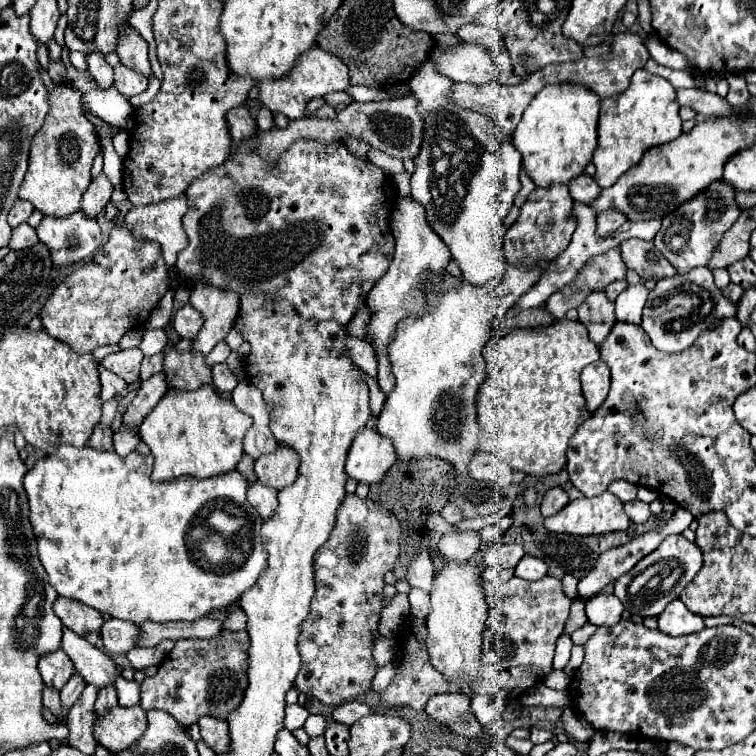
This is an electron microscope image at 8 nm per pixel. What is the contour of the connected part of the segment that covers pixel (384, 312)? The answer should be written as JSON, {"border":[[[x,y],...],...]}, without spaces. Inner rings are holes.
{"border":[[[411,196],[399,198],[391,214],[391,232],[397,240],[393,262],[387,274],[383,276],[383,280],[379,280],[367,296],[367,306],[373,312],[367,330],[375,348],[379,388],[383,390],[383,394],[389,394],[391,388],[395,386],[395,376],[391,376],[391,364],[387,360],[387,344],[391,340],[395,324],[401,318],[421,316],[427,312],[423,284],[427,282],[431,272],[445,272],[445,266],[451,260],[451,252],[447,252],[447,244],[443,244],[443,240],[439,240],[439,236],[431,232],[431,226],[427,224],[427,212],[423,212],[423,204],[419,204],[417,200],[411,200]]]}

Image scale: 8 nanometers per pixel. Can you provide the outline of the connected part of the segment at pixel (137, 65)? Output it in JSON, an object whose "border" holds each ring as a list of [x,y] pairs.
{"border":[[[127,28],[127,32],[121,32],[117,38],[117,56],[121,58],[121,62],[129,68],[133,68],[135,72],[145,74],[147,78],[153,74],[151,72],[151,64],[147,58],[147,42],[143,40],[143,36],[135,30],[135,28]]]}

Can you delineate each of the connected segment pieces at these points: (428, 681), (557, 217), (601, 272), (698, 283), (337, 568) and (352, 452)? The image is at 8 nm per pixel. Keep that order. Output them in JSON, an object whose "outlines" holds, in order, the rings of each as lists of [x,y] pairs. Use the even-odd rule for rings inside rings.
{"outlines":[[[[409,616],[401,632],[397,634],[399,650],[395,656],[395,678],[391,680],[389,688],[379,694],[379,702],[383,708],[403,708],[411,706],[413,710],[423,710],[427,700],[435,694],[455,694],[455,688],[447,684],[447,676],[441,676],[441,672],[435,672],[431,668],[431,660],[427,656],[427,626],[423,618]]],[[[553,184],[551,188],[535,188],[527,202],[521,206],[521,214],[517,222],[507,230],[503,252],[507,262],[523,260],[527,264],[539,260],[539,258],[553,258],[567,248],[573,232],[575,232],[575,218],[571,216],[571,196],[565,184]]],[[[613,248],[611,252],[593,256],[581,270],[579,276],[565,288],[565,292],[555,292],[547,302],[545,308],[557,318],[565,318],[569,308],[577,308],[585,296],[593,290],[605,290],[607,284],[615,280],[623,280],[627,272],[627,266],[621,260],[619,248]]],[[[695,268],[683,276],[663,278],[657,282],[657,286],[649,292],[647,304],[643,308],[641,326],[657,350],[683,352],[695,344],[699,334],[715,328],[715,324],[721,324],[725,318],[737,318],[737,312],[739,306],[723,296],[723,290],[715,286],[711,270]]],[[[345,494],[343,504],[337,510],[337,522],[329,540],[319,548],[315,556],[315,596],[311,600],[311,612],[301,624],[299,634],[299,654],[301,654],[301,672],[295,678],[295,688],[307,696],[313,696],[325,704],[339,706],[343,702],[361,696],[371,688],[375,676],[373,668],[373,630],[377,630],[381,600],[383,600],[383,576],[393,570],[393,564],[399,556],[399,520],[385,510],[383,506],[371,502],[369,498],[359,498],[357,494]]],[[[361,428],[349,448],[345,472],[357,482],[381,482],[385,472],[395,464],[395,446],[391,440],[379,436],[375,428]]]]}

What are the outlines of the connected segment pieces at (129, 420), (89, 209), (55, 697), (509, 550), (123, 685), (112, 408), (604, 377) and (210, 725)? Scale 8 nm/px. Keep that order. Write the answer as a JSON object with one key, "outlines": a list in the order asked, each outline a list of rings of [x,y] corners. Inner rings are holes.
{"outlines":[[[[155,374],[151,376],[151,380],[141,382],[139,394],[135,396],[135,400],[129,404],[129,408],[123,414],[123,424],[139,432],[139,424],[153,410],[153,406],[165,396],[165,392],[167,392],[167,380],[163,374]]],[[[99,174],[97,178],[93,178],[87,192],[83,194],[83,206],[81,206],[83,212],[89,218],[95,218],[109,202],[111,190],[113,190],[113,184],[109,182],[109,178],[105,174]]],[[[45,686],[43,692],[41,692],[41,696],[43,696],[43,706],[47,706],[53,714],[57,714],[59,708],[61,708],[59,690],[55,690],[55,688],[51,688],[51,686]]],[[[491,544],[485,554],[485,566],[503,570],[515,568],[515,564],[525,556],[521,544]]],[[[119,676],[115,686],[117,686],[117,694],[119,694],[119,704],[121,706],[135,706],[135,704],[139,704],[139,684],[135,680],[129,682],[123,676]]],[[[117,396],[115,400],[109,400],[103,404],[103,416],[101,416],[101,424],[105,426],[111,426],[115,414],[117,414],[117,408],[119,408],[119,402],[123,400],[123,396]]],[[[601,360],[589,364],[581,374],[583,396],[587,400],[587,410],[595,412],[609,394],[609,366]]],[[[203,716],[199,720],[199,728],[201,728],[201,738],[203,742],[215,752],[227,752],[229,748],[229,732],[227,732],[227,722],[223,720],[217,720],[217,718],[209,718],[209,716]]]]}

